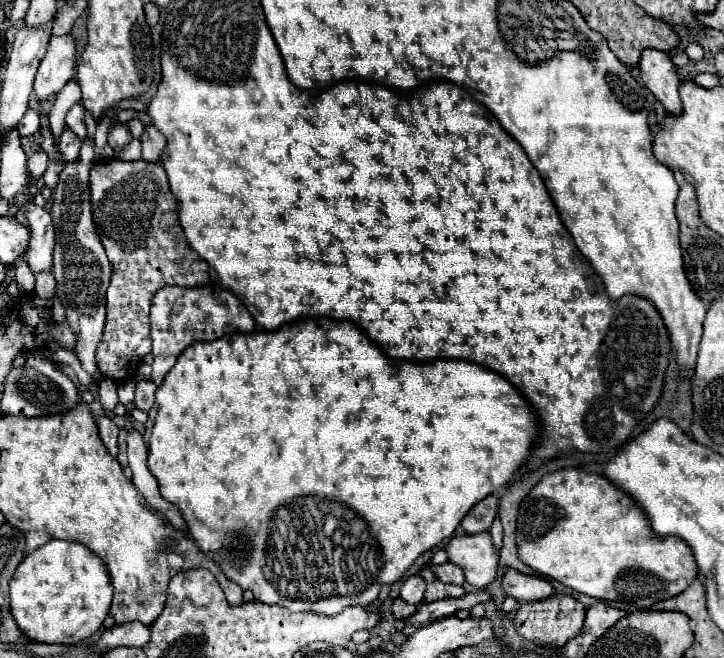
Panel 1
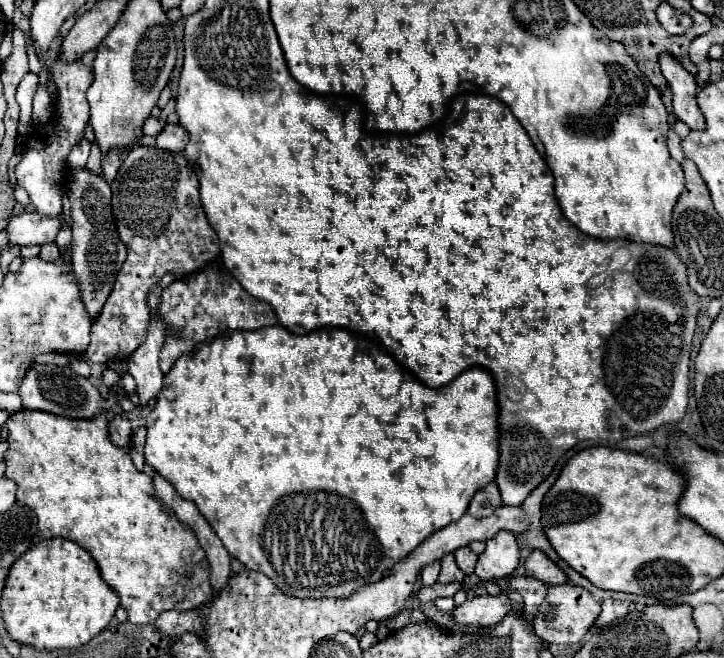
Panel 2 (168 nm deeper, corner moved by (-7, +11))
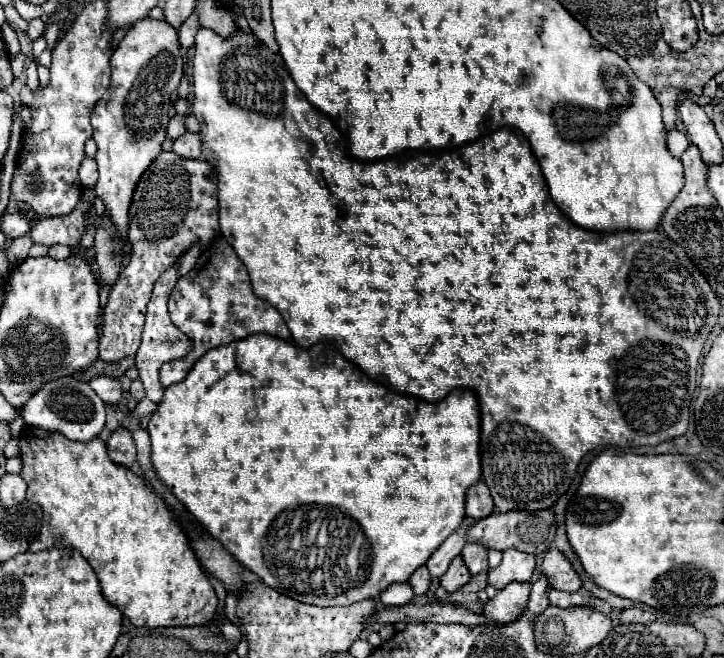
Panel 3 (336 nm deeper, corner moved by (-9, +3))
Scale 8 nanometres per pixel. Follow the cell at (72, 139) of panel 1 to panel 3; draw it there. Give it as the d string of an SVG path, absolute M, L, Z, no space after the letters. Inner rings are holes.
M86 156L80 164L80 182L82 186L94 186L98 180L98 170L96 170L96 160Z

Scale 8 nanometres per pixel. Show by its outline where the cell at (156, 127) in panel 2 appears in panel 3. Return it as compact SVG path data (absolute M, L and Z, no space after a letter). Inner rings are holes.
M172 116L170 118L170 122L168 122L168 126L166 126L166 138L170 138L170 140L176 140L178 136L182 136L186 132L186 128L184 128L184 116Z

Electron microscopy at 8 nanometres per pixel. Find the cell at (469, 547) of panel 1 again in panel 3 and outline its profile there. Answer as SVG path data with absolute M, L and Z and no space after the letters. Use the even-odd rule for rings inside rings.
M504 550L500 566L488 570L488 584L502 590L510 582L530 582L536 560L532 554L518 550Z

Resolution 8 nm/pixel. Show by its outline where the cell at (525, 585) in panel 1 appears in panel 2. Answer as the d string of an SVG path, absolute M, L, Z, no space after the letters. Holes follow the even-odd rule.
M534 550L528 558L526 558L526 574L532 578L542 580L544 584L556 586L556 584L566 584L568 576L540 550Z

